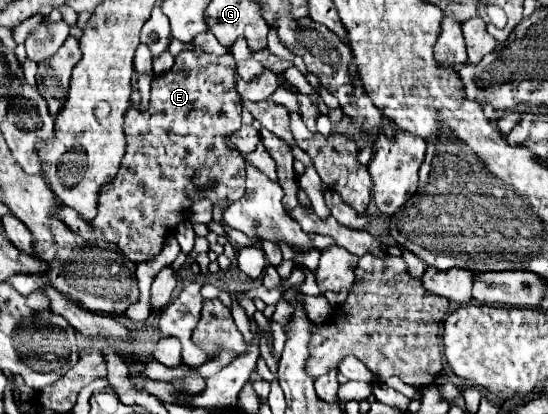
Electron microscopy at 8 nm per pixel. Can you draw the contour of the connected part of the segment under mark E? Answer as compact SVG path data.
M191 52L179 54L167 74L153 78L147 112L127 110L127 152L115 180L101 190L95 220L83 222L67 206L59 206L57 216L81 238L107 240L129 260L145 262L161 252L165 234L177 228L195 200L209 198L217 204L229 198L237 202L245 194L245 161L239 152L225 146L227 135L242 124L235 78L237 66L231 54L199 58Z

